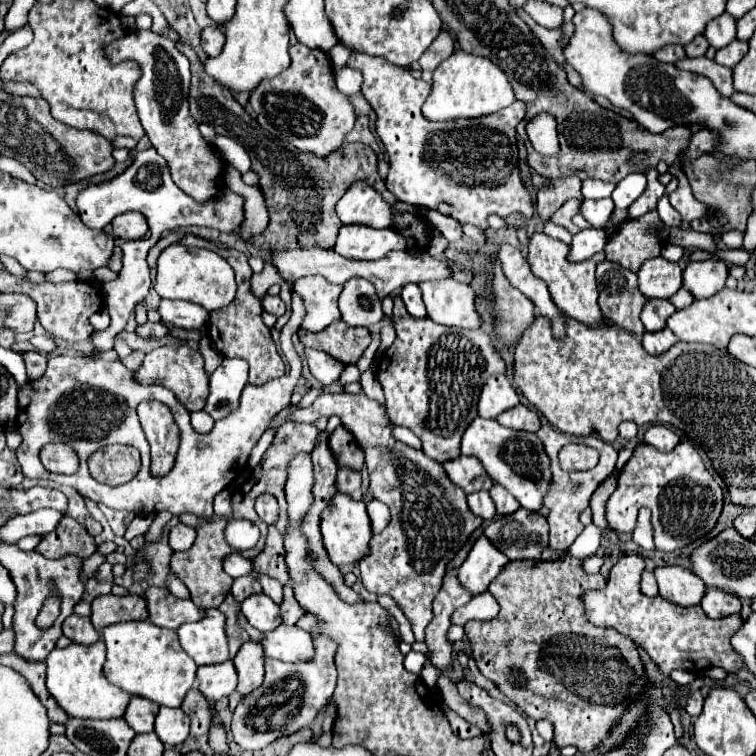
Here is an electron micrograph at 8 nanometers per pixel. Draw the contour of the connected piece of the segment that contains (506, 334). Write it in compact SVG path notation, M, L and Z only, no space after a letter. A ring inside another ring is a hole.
M493 262L495 276L495 318L497 318L497 330L501 334L501 340L507 344L515 344L521 334L527 330L527 326L533 322L533 310L535 306L527 296L523 296L519 290L515 290L505 274L501 272L501 264Z

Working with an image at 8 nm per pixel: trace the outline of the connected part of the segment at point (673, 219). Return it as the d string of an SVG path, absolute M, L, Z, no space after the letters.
M664 194L656 206L661 221L667 226L681 228L682 218L680 214L671 206L668 194Z

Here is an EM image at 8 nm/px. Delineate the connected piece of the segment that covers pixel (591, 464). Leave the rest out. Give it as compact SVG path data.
M567 444L559 452L561 468L567 472L573 470L591 470L597 466L599 452L595 448L589 448L585 444Z

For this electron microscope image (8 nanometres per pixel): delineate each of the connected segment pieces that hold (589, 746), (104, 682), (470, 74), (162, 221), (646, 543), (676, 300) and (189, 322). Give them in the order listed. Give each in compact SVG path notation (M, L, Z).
M559 558L559 560L513 560L505 564L503 572L489 586L491 596L499 604L499 614L493 620L471 620L465 624L471 656L479 672L495 682L499 692L507 696L521 712L533 720L549 720L555 730L553 742L563 746L575 746L579 752L591 752L609 730L617 724L625 706L637 698L645 686L643 664L639 662L637 646L627 636L613 628L593 626L583 612L583 592L599 590L605 586L601 574L587 574L583 560Z
M97 640L91 646L69 644L67 648L53 648L47 656L47 688L57 704L73 718L121 718L131 700L127 692L115 688L105 676L99 662L105 662L105 644Z
M455 50L453 56L443 60L433 72L431 94L423 104L423 116L427 120L457 120L457 118L479 118L499 112L515 102L513 88L491 60L463 50Z
M155 148L139 150L131 162L131 166L121 172L119 176L101 182L101 184L89 184L77 194L77 208L83 222L93 230L103 230L117 214L123 212L141 212L153 234L161 234L163 230L175 230L181 226L207 226L217 228L221 232L233 232L243 222L243 204L245 198L225 188L217 200L209 204L199 204L191 196L187 196L183 190L175 186L171 180L169 168L165 160L155 152Z
M641 508L637 518L637 528L633 530L633 540L645 548L645 550L653 550L653 526L651 526L651 510Z
M681 288L677 294L673 294L673 296L669 298L669 302L675 304L675 308L687 308L689 304L695 302L695 298L693 298L693 294L691 294L687 288Z
M161 300L157 312L163 322L187 330L205 330L209 320L209 312L205 312L205 308L185 300Z

